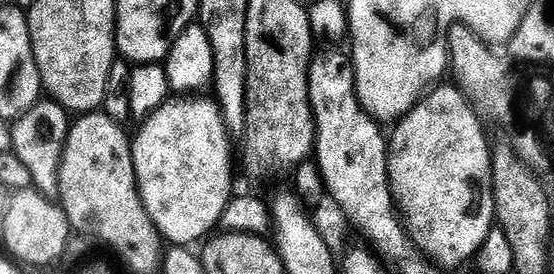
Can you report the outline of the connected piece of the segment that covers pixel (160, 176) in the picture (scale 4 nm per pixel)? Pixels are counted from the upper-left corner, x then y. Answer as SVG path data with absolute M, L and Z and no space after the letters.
M181 95L176 98L178 101L166 100L160 109L156 109L155 112L144 118L142 125L145 126L142 127L141 134L132 138L133 166L137 172L137 189L141 193L141 202L145 204L145 210L148 211L149 218L157 224L157 230L161 232L162 238L166 242L173 241L169 243L177 247L189 247L193 245L191 244L192 241L199 240L198 242L200 242L202 239L208 238L222 224L225 209L235 193L233 191L233 149L229 146L228 135L225 134L227 120L216 100L210 99L208 101L207 98L201 96L205 95Z

